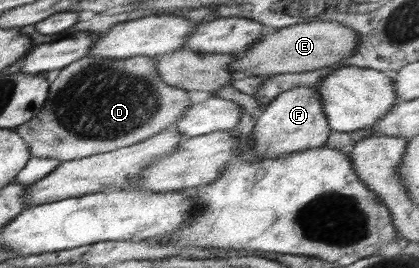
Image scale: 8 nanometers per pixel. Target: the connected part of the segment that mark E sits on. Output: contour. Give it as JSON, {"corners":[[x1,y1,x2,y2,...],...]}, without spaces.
{"corners":[[326,21,301,22,284,28,267,30,251,49,245,49,240,53,233,54,235,57,232,63,229,63,231,69,237,76,273,76,280,73,299,73,305,71,313,71,325,66,334,66,340,64,341,61,351,57,354,49,357,48,359,37,353,29,345,27,340,23]]}

